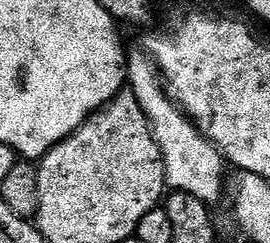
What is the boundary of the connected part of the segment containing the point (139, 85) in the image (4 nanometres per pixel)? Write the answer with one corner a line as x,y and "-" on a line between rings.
145,51
129,53
126,61
126,79
129,91
133,92
136,100
140,102
162,151
167,185
173,191
187,192
201,200
214,202
218,196
218,187
222,184
222,175
227,168
222,153
195,126
193,120
167,96
162,73

